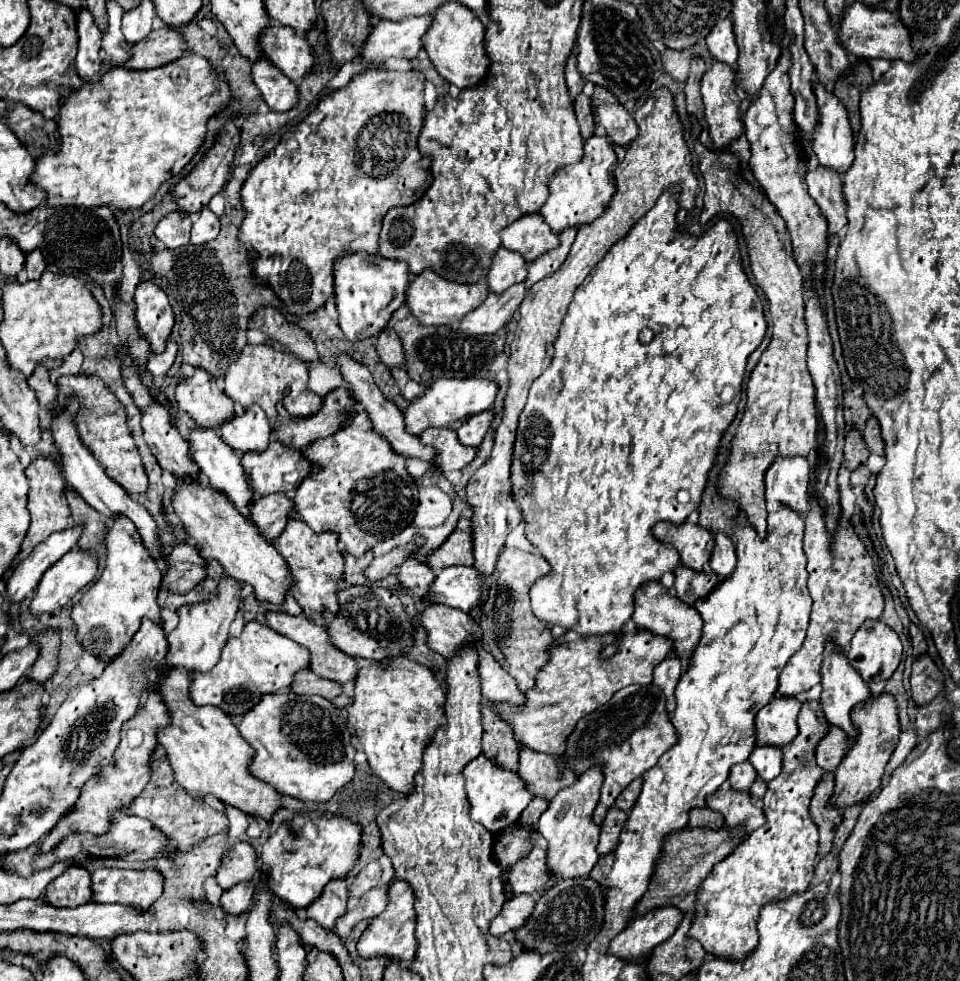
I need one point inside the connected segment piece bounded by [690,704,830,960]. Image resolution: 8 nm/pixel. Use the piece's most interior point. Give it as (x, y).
(777, 860)

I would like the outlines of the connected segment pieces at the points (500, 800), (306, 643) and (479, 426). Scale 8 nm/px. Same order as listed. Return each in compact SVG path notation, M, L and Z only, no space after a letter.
M480 754L476 760L470 762L470 766L464 768L464 778L466 778L466 794L470 800L470 818L484 824L486 830L492 834L500 832L504 826L512 824L518 820L522 810L528 806L528 802L534 798L526 786L526 780L522 780L520 774L502 770L494 760L486 758Z
M268 612L268 622L270 622L270 628L276 630L278 634L290 638L290 640L296 640L300 646L308 648L312 658L310 658L310 670L322 678L328 678L328 680L334 680L334 682L340 682L340 684L346 684L346 682L354 682L356 674L358 674L358 666L354 662L354 658L350 658L348 654L342 654L342 650L338 650L332 642L330 642L330 634L326 630L324 624L316 624L312 620L308 620L306 616L290 616L286 612Z
M486 410L486 412L480 412L480 414L468 418L462 424L462 428L458 430L460 442L464 442L466 446L480 446L480 442L484 440L486 432L492 426L492 420L494 420L494 412L492 410Z

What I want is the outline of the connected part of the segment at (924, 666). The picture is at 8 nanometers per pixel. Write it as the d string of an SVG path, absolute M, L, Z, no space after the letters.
M920 654L912 664L912 700L918 706L928 704L944 686L944 674L928 654Z

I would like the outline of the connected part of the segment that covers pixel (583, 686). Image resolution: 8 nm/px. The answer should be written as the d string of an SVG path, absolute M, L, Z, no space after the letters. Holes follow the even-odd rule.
M636 628L636 632L586 636L564 642L550 650L548 664L536 676L536 688L526 694L522 708L494 706L496 712L514 728L514 736L532 750L560 756L566 750L566 738L574 732L578 718L594 712L598 702L608 702L614 692L628 684L650 684L652 670L672 652L668 638L658 638L648 630ZM618 642L616 654L602 658L602 650L608 644Z

